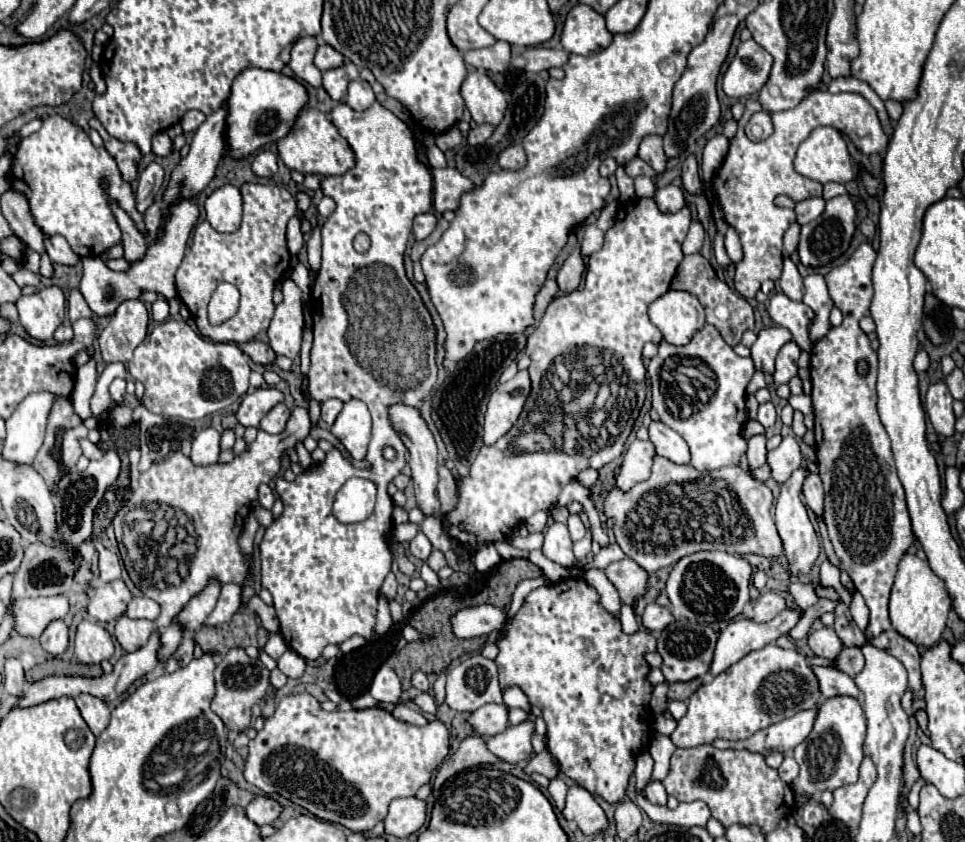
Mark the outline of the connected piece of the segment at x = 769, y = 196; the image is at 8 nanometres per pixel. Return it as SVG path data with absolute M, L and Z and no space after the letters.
M814 91L810 93L798 107L790 111L778 111L770 113L774 123L774 133L760 143L752 143L744 127L748 119L762 111L762 105L758 101L746 101L746 111L742 119L738 121L738 133L736 139L730 141L728 155L724 157L722 167L716 171L712 179L712 189L716 193L716 199L724 211L724 219L728 225L736 227L740 235L742 245L742 259L734 265L734 287L744 299L754 299L756 291L766 279L776 281L782 273L782 235L788 229L790 223L796 221L796 215L792 209L774 205L774 199L778 195L788 195L794 201L808 199L814 195L822 195L822 185L818 181L812 181L798 171L794 171L794 155L798 145L810 135L814 127L828 125L842 133L846 133L854 145L864 153L880 153L888 147L888 135L884 133L884 127L878 119L878 111L858 93L838 93L832 95L828 91Z

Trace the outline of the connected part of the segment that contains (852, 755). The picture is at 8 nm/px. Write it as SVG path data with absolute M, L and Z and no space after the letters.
M838 695L818 705L812 733L794 749L794 759L800 765L800 775L792 783L796 795L814 797L822 791L834 791L842 785L858 781L858 769L864 759L866 717L860 703L854 697Z

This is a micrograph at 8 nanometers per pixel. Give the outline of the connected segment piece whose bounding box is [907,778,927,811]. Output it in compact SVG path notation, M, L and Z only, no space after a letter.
M920 778L911 788L909 794L908 794L908 804L909 804L909 808L913 809L913 810L918 810L918 806L919 806L919 791L921 790L921 788L927 784L927 782Z

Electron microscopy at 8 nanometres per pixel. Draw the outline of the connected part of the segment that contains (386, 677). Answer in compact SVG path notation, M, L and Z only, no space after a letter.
M380 667L374 681L372 681L372 687L370 687L370 695L376 699L376 701L386 701L386 703L394 703L400 699L400 693L402 693L402 687L400 687L400 679L398 675L394 673L394 669L390 667Z

